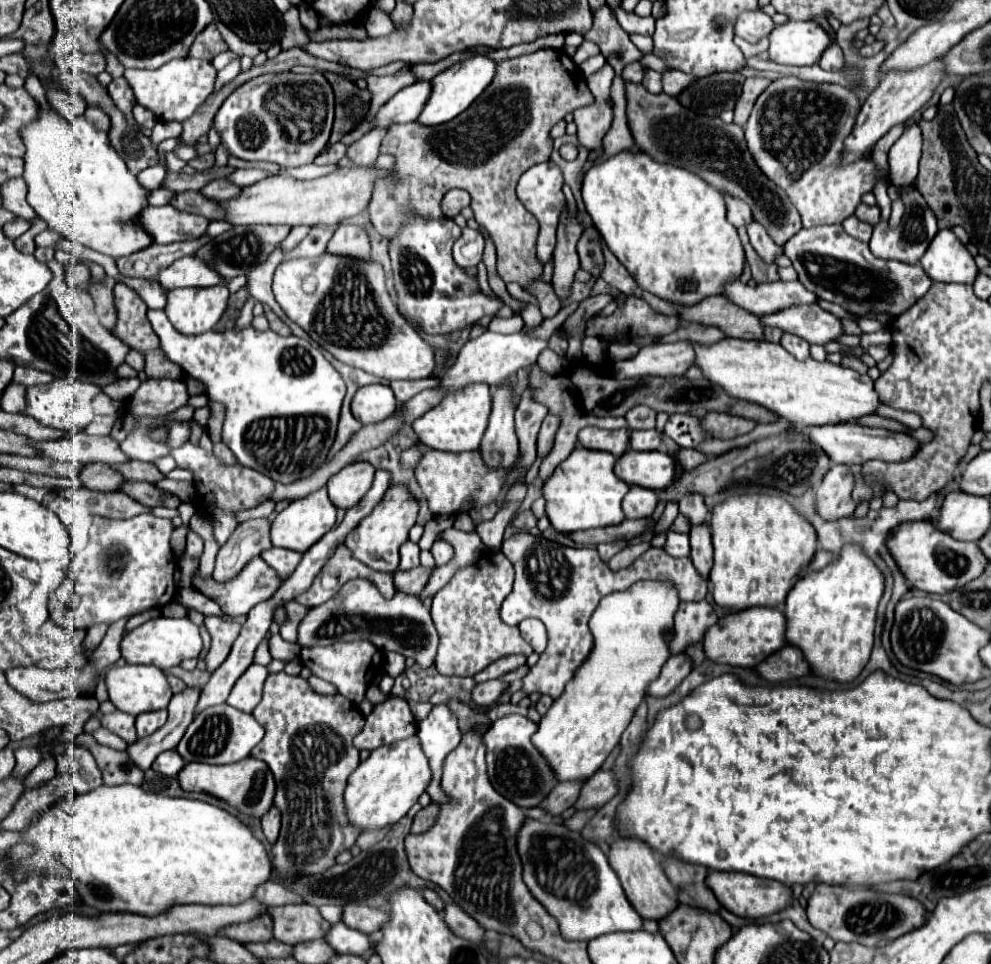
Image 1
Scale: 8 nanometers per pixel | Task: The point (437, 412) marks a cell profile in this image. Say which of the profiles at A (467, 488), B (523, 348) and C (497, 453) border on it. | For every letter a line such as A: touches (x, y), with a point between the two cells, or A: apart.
A: touches (451, 451)
B: touches (470, 384)
C: touches (488, 418)

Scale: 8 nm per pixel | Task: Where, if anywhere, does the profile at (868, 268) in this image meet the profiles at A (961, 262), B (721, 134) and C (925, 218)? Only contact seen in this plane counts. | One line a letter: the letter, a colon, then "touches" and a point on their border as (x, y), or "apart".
A: touches (925, 272)
B: touches (791, 236)
C: touches (889, 259)

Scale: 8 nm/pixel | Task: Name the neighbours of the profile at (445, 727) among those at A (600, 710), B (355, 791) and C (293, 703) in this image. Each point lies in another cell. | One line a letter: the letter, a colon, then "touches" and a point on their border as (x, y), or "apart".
A: apart
B: touches (427, 759)
C: apart

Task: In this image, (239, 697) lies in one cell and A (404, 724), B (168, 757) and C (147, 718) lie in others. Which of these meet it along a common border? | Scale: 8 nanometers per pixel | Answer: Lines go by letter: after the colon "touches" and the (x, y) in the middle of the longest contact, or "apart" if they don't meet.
A: apart
B: apart
C: apart

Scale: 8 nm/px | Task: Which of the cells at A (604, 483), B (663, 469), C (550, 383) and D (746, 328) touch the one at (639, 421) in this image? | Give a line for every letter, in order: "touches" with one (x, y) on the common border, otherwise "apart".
A: apart
B: apart
C: touches (627, 423)
D: apart

